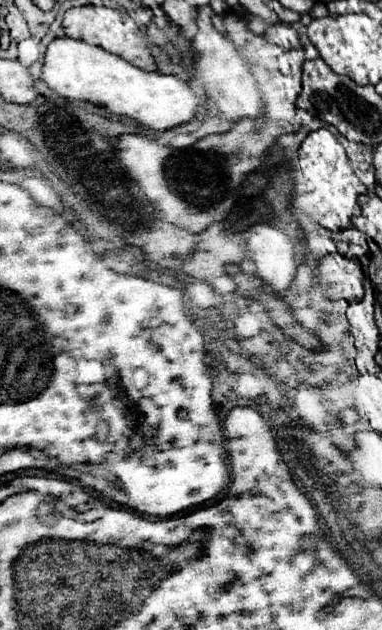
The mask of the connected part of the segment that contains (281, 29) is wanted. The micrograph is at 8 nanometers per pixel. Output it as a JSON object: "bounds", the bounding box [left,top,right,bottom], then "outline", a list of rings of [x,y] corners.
{"bounds":[265,23,301,51],"outline":[[[275,23],[275,25],[271,25],[267,29],[267,33],[265,33],[265,39],[269,43],[275,43],[275,45],[283,47],[285,51],[287,49],[299,49],[301,47],[295,29],[291,25],[287,25],[287,23]]]}

